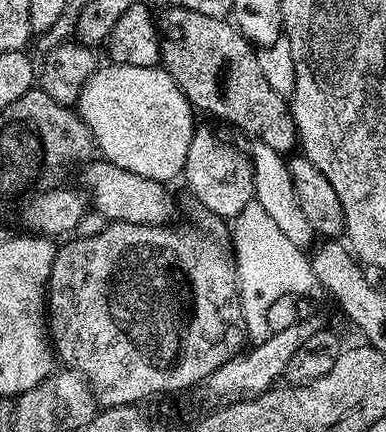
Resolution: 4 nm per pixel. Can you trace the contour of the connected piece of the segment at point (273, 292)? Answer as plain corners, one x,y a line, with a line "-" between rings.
252,201
232,222
232,254
236,259
238,275
238,296
242,303
242,319
246,325
246,336
251,343
268,340
272,335
268,328
268,308
285,294
305,295
305,290
319,285
314,275
307,251
292,244
280,227
272,221
272,216

